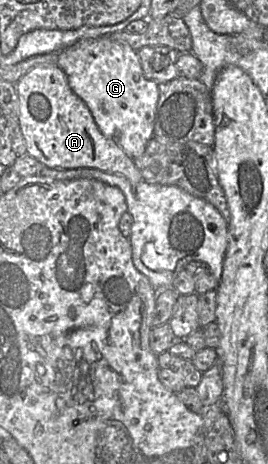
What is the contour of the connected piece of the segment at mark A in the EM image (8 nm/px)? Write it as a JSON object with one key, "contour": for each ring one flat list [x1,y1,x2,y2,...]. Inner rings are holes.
{"contour":[[41,65,28,71,17,83,19,124,27,154,52,169,98,169,122,175,132,182,144,181,134,160,99,130,88,106,70,88,66,74,57,65]]}

